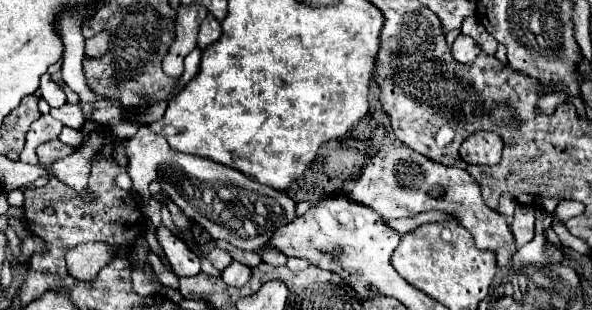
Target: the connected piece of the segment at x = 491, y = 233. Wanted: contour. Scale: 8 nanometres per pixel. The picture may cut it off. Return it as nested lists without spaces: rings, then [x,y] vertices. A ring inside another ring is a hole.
[[[395,144],[387,150],[379,150],[363,168],[361,176],[355,180],[351,198],[375,208],[383,218],[409,218],[427,210],[441,210],[455,216],[463,226],[473,234],[477,248],[495,250],[497,264],[507,266],[511,254],[515,254],[515,240],[507,226],[503,214],[491,210],[481,196],[479,182],[465,170],[455,166],[445,166],[429,160],[423,154],[417,154],[405,144]],[[433,186],[443,186],[439,198],[429,198]]]

